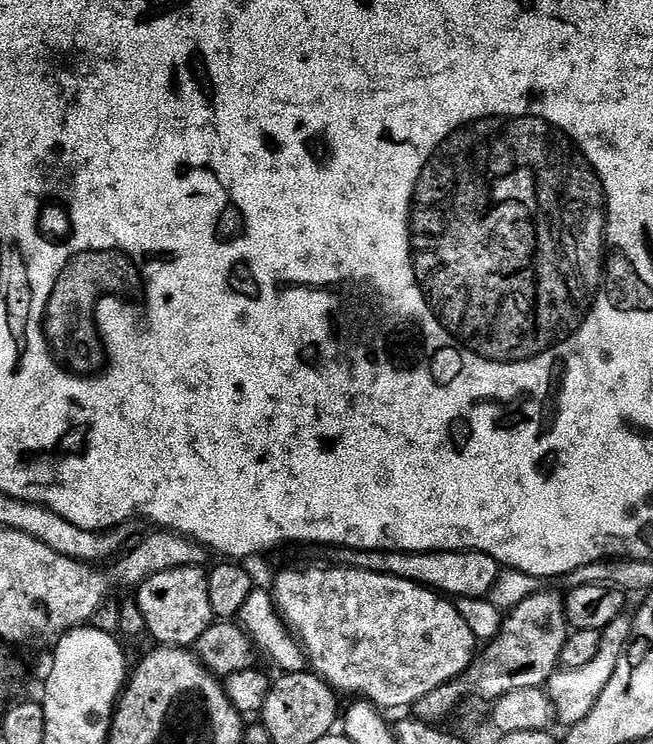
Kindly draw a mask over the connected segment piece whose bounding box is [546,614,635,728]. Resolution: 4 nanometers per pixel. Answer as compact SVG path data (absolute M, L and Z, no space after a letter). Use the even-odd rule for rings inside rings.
M623 614L614 618L608 626L601 631L601 643L588 664L584 664L578 669L561 669L553 673L546 682L546 691L548 700L552 703L553 713L557 723L564 724L563 727L569 728L578 722L586 719L590 710L597 704L598 698L601 697L602 691L606 688L610 678L614 676L620 663L623 663L624 650L627 651L629 644L634 638L633 626L635 619L628 614Z

